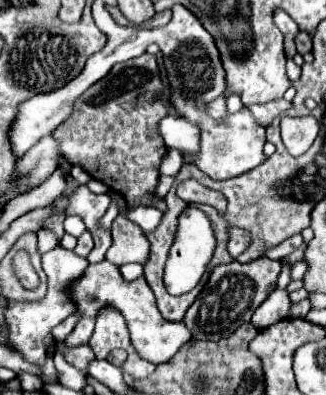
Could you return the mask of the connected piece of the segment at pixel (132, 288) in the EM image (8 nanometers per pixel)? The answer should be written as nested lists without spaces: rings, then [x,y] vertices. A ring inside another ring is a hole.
[[[107,259],[101,263],[89,265],[89,269],[83,273],[83,279],[79,279],[79,283],[75,287],[71,287],[71,295],[75,295],[75,301],[77,301],[75,311],[79,313],[79,321],[77,321],[75,329],[69,333],[69,337],[65,339],[65,343],[69,347],[87,345],[87,341],[93,335],[97,311],[101,311],[105,307],[113,307],[123,315],[127,321],[129,333],[131,333],[133,347],[139,351],[141,357],[145,357],[155,365],[169,361],[179,351],[179,347],[191,339],[189,329],[181,321],[173,323],[173,321],[167,321],[161,317],[157,303],[155,303],[155,295],[153,295],[151,287],[147,285],[145,277],[137,277],[135,281],[123,281],[119,267],[115,267]]]

